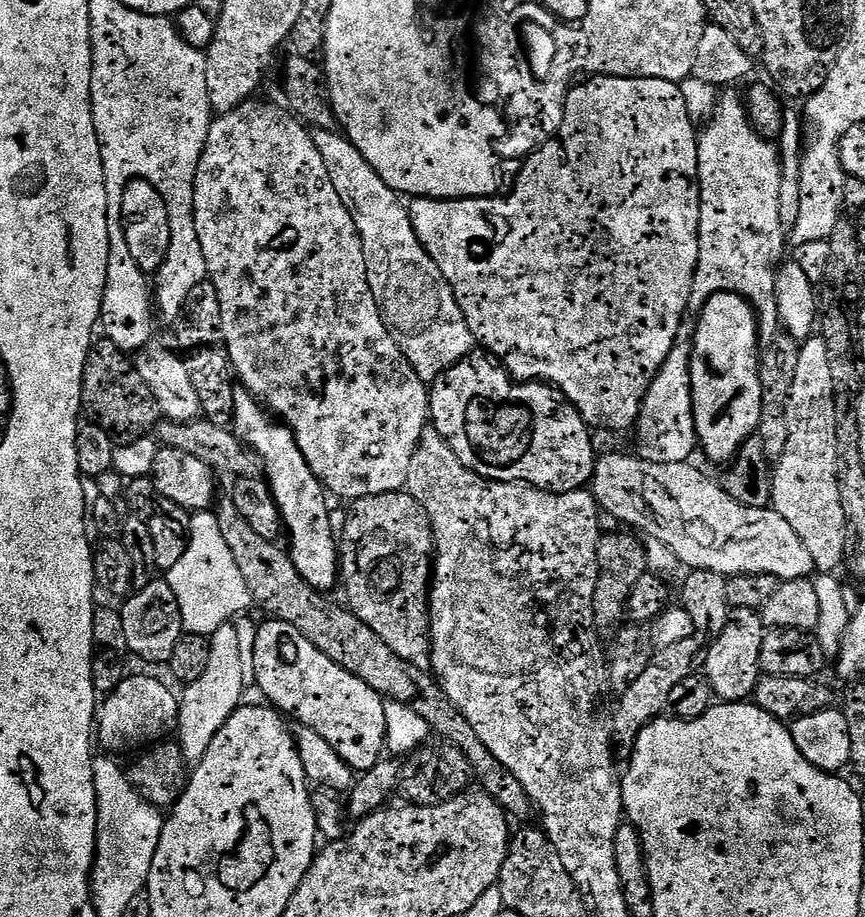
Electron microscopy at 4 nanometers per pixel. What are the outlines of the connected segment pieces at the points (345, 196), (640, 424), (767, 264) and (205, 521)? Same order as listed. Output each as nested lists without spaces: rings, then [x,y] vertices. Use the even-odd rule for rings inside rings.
[[[353,160],[347,168],[333,163],[328,176],[348,212],[355,216],[360,244],[363,246],[367,284],[379,310],[386,310],[381,316],[387,327],[394,324],[394,329],[416,330],[436,312],[437,304],[432,289],[438,282],[435,277],[428,276],[433,276],[434,272],[431,261],[423,258],[424,251],[413,228],[411,211],[406,204],[402,204],[403,197],[382,183],[380,176],[364,160]],[[406,280],[410,284],[392,284]]]
[[[677,341],[658,375],[652,380],[636,423],[638,430],[639,459],[655,464],[683,464],[697,449],[696,427],[693,424],[691,384],[689,382],[690,346],[687,341]]]
[[[736,96],[719,97],[715,111],[703,125],[697,139],[696,178],[701,205],[713,208],[718,215],[713,220],[700,221],[700,249],[697,263],[705,266],[710,278],[722,278],[723,292],[736,292],[752,305],[761,325],[781,323],[776,301],[776,277],[781,267],[780,255],[786,248],[786,220],[780,217],[780,195],[784,192],[784,176],[780,173],[780,156],[771,144],[753,127],[745,101]]]
[[[199,511],[193,518],[188,529],[188,537],[185,550],[181,553],[179,560],[167,569],[169,591],[176,599],[177,611],[180,613],[181,625],[187,633],[205,638],[211,637],[218,629],[225,627],[238,612],[251,605],[251,596],[248,584],[242,578],[237,568],[236,560],[233,558],[231,545],[225,542],[221,534],[221,521],[212,515],[211,511]]]

